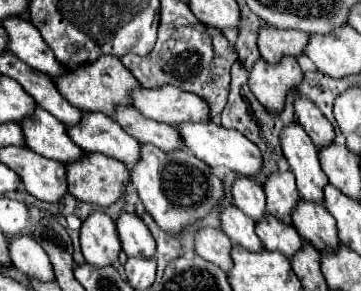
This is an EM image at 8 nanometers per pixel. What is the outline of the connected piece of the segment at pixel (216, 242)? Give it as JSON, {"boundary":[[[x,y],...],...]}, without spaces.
{"boundary":[[[199,228],[195,232],[195,254],[225,272],[233,266],[229,252],[231,240],[219,228]]]}

